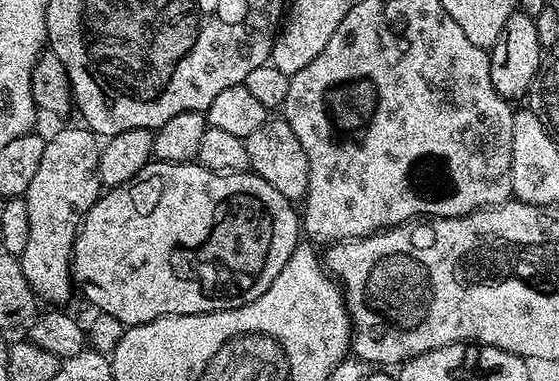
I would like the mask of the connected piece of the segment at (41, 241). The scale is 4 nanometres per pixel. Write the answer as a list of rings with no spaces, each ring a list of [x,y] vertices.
[[[61,129],[45,142],[43,159],[24,199],[31,232],[27,247],[19,258],[23,275],[42,302],[65,301],[75,293],[73,283],[73,244],[81,222],[103,192],[99,179],[99,155],[102,142],[89,129]]]

